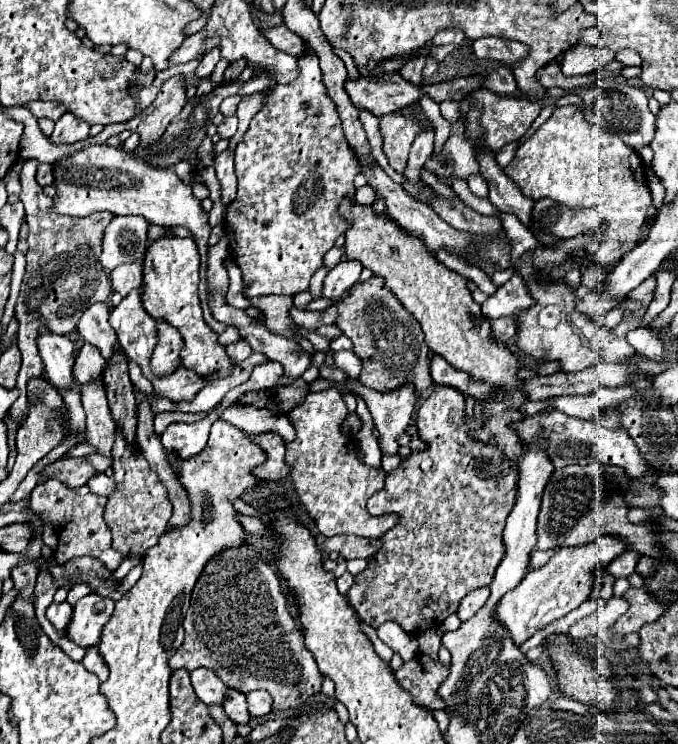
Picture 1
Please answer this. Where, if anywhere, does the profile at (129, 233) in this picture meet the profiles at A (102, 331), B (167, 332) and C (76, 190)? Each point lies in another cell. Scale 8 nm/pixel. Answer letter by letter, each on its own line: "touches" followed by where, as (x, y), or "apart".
A: apart
B: apart
C: touches (133, 215)

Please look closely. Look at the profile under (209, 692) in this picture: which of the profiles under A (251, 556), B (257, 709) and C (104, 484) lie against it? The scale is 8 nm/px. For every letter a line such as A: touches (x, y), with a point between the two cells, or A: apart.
A: touches (212, 672)
B: apart
C: apart

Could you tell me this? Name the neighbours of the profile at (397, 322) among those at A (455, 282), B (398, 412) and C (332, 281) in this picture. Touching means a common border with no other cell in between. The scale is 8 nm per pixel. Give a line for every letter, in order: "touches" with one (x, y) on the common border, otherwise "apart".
A: touches (406, 310)
B: touches (389, 390)
C: touches (347, 290)

